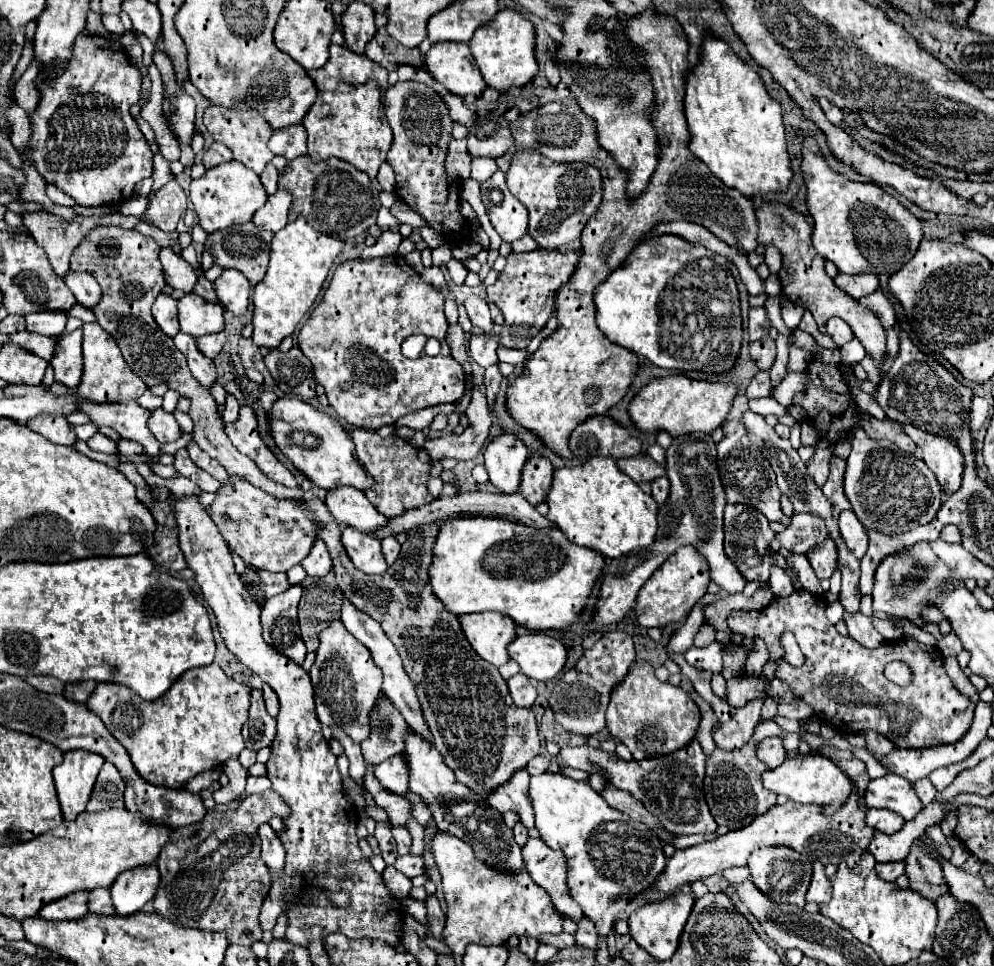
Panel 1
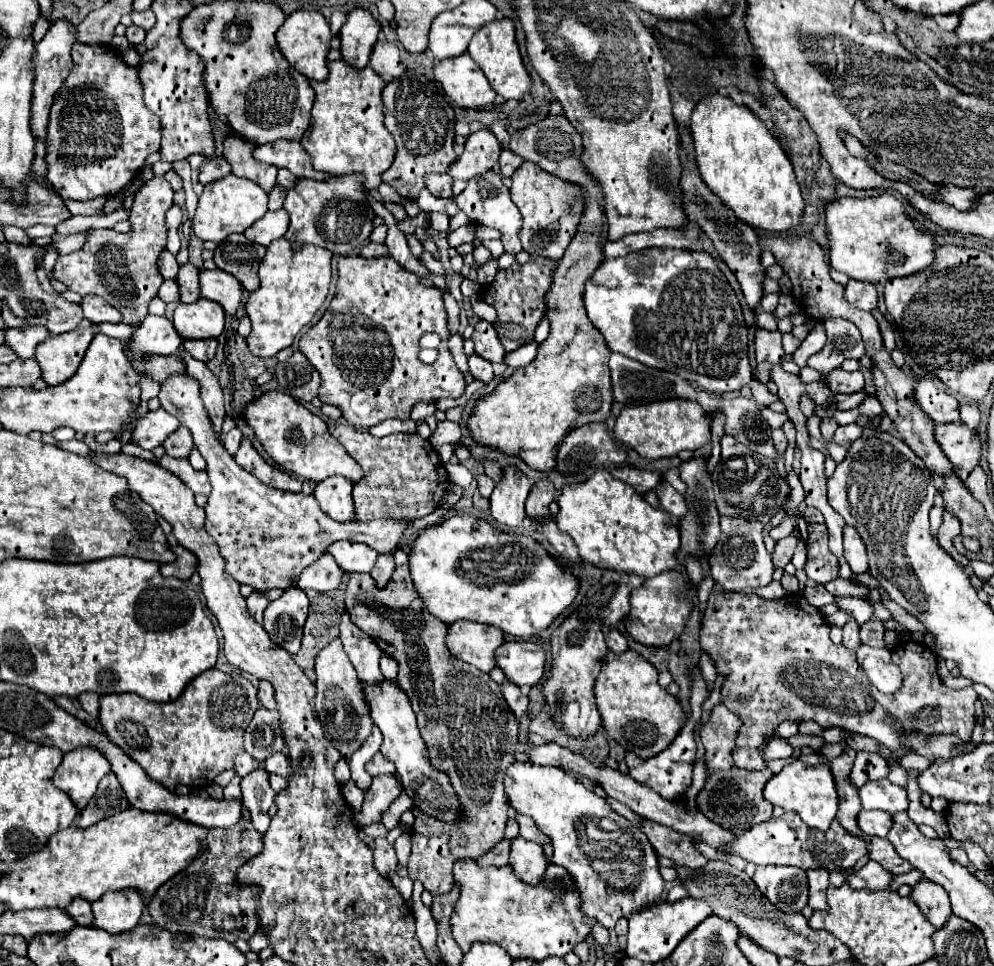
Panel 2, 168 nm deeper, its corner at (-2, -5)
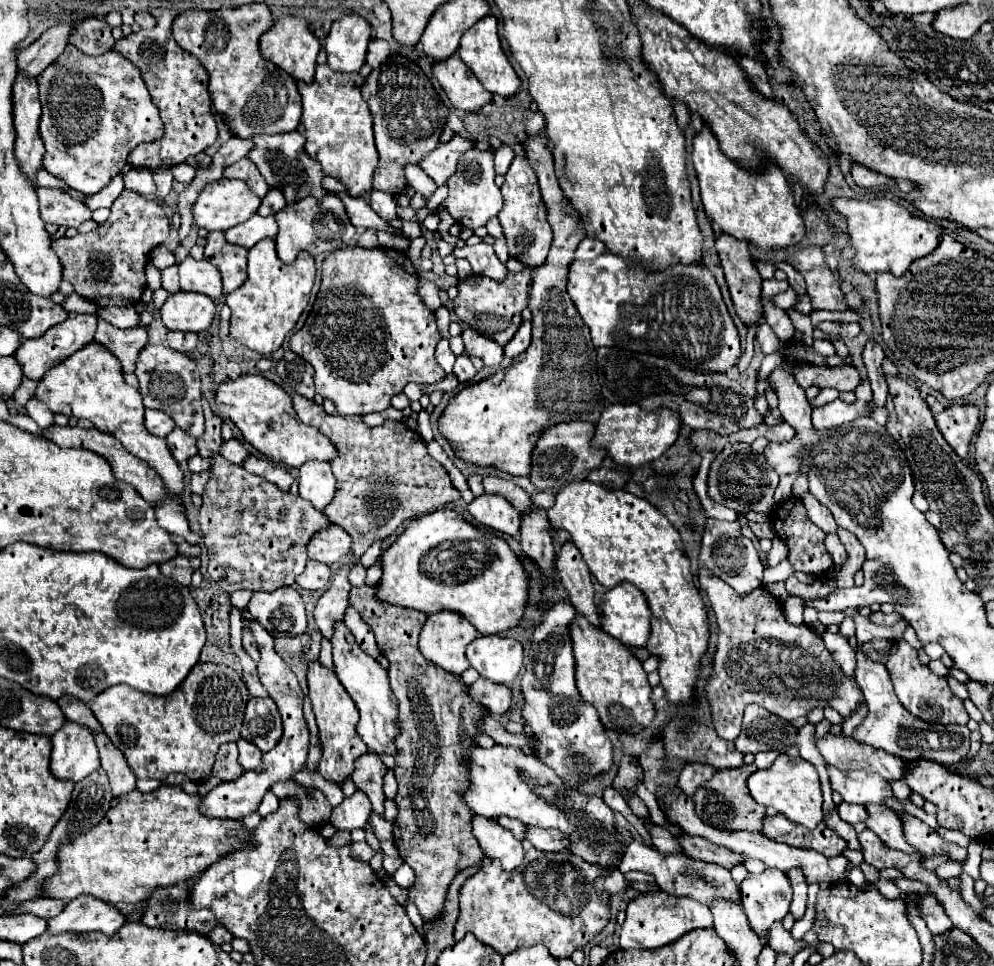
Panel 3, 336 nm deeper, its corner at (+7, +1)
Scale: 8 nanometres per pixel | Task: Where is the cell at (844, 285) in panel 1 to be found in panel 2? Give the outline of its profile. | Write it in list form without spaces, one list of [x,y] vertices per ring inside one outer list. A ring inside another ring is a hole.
[[[849,280],[845,286],[845,300],[859,310],[873,310],[877,308],[877,290],[871,282]]]

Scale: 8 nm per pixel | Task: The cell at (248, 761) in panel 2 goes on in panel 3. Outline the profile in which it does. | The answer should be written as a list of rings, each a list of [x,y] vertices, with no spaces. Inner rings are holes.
[[[234,742],[222,744],[222,748],[218,750],[218,756],[216,756],[212,774],[222,780],[236,780],[242,774],[242,768],[238,764],[238,748]]]

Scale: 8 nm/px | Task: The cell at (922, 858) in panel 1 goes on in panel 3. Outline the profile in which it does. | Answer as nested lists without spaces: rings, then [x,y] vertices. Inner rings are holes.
[[[922,894],[922,900],[918,900],[918,908],[922,906],[922,918],[926,920],[926,926],[932,934],[944,934],[950,930],[950,918],[946,916],[942,904],[938,904],[936,896]]]

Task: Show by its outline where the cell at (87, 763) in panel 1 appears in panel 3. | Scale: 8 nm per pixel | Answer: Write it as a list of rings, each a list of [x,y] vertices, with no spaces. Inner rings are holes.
[[[66,722],[52,736],[50,770],[58,780],[80,782],[100,766],[92,734],[74,722]]]

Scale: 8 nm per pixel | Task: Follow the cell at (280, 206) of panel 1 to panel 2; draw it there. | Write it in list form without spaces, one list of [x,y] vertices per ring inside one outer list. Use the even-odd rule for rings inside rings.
[[[277,210],[277,212],[267,212],[261,220],[249,226],[245,230],[245,236],[247,240],[267,248],[273,240],[283,238],[285,232],[287,232],[287,214],[285,210]]]

